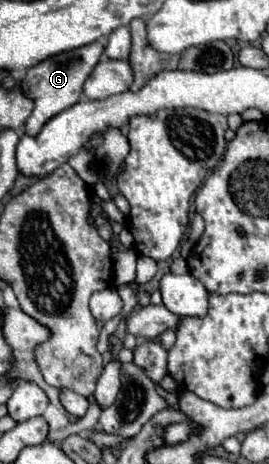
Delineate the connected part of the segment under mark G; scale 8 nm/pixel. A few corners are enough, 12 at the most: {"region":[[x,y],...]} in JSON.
{"region":[[100,42],[30,68],[22,90],[34,100],[26,134],[82,96],[102,58]]}

